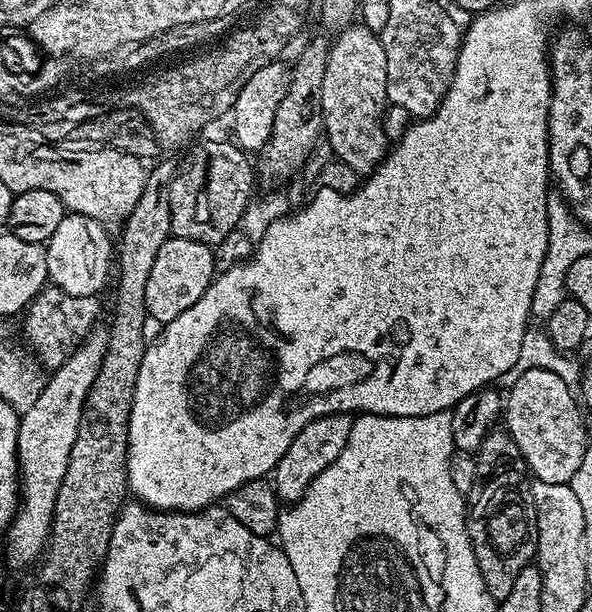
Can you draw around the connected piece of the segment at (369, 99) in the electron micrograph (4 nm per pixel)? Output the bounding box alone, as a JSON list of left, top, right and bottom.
[321,24,387,174]

